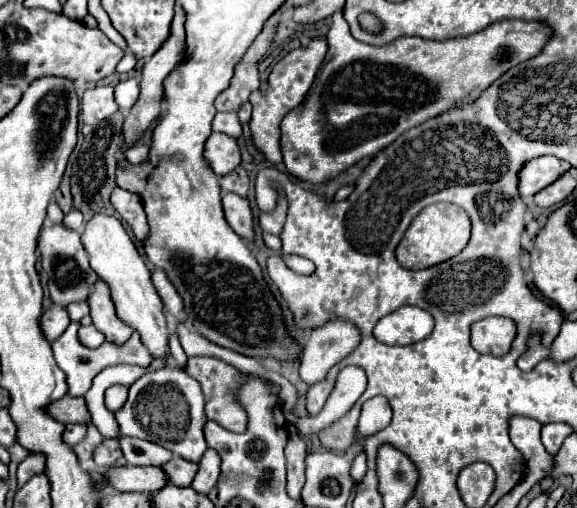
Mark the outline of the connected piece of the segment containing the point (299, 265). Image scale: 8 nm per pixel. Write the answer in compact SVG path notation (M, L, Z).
M283 254L281 258L283 258L283 262L285 262L285 264L287 264L287 266L296 273L311 274L311 272L315 270L313 262L301 256Z

